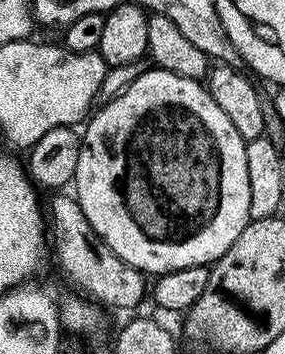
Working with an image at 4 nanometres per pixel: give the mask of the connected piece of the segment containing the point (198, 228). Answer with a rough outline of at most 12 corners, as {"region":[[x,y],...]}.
{"region":[[146,68],[88,118],[71,182],[146,275],[251,220],[246,141]]}

